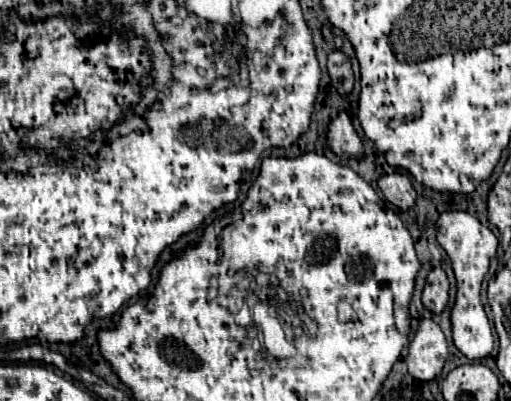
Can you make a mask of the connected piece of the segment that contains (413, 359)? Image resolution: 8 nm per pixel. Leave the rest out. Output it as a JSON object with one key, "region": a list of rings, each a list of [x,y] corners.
{"region":[[[422,320],[420,328],[408,348],[408,374],[416,380],[432,380],[444,368],[448,358],[448,344],[444,332],[434,320]]]}

